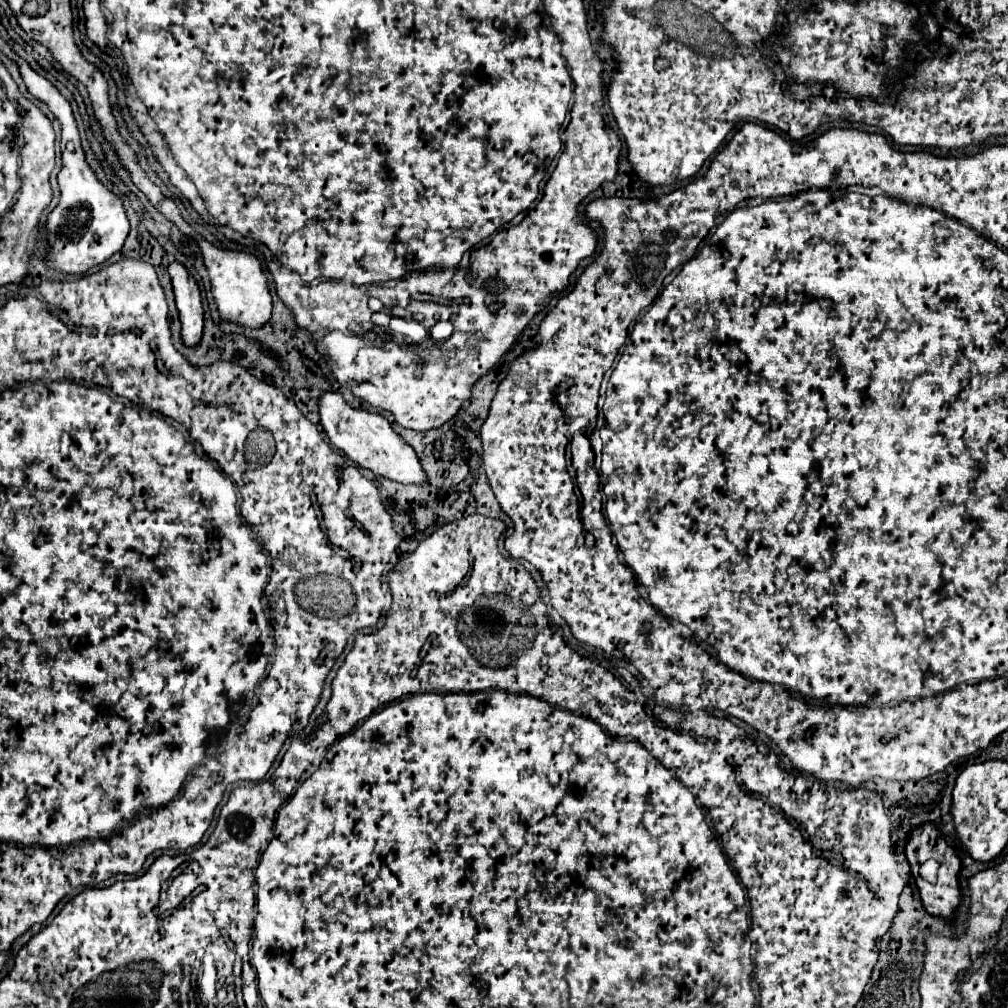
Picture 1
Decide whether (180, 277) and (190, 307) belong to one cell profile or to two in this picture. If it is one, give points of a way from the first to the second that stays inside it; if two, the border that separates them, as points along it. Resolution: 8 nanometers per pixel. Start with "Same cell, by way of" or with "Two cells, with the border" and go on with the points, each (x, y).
Same cell, by way of (184, 294)

